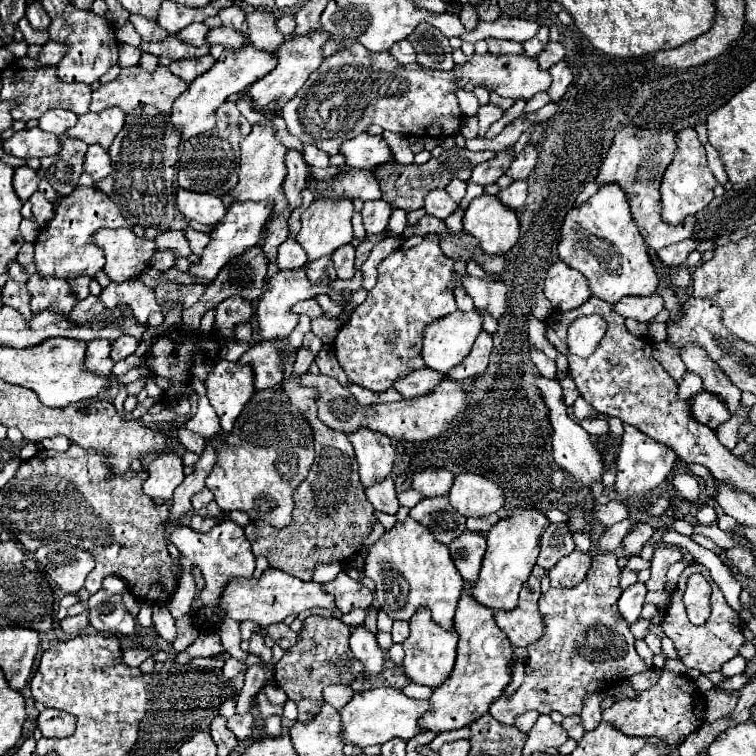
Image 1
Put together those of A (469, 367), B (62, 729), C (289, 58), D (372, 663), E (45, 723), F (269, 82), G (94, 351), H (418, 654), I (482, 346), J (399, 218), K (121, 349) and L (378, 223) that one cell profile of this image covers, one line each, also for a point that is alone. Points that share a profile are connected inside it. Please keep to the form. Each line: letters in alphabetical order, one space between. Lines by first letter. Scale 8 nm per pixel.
A I
B E
C F
D
G
H
J
K
L

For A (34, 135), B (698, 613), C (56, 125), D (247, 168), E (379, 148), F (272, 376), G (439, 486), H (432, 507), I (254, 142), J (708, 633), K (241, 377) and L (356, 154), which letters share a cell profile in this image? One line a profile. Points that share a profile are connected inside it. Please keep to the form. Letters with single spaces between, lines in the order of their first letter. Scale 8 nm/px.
A
B
C
D I
E L
F
G
H
J
K

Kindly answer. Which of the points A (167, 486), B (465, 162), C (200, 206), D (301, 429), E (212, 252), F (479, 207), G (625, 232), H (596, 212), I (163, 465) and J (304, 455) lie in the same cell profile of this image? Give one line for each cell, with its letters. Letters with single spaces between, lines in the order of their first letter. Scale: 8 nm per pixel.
A I
B
C
D J
E
F
G H

